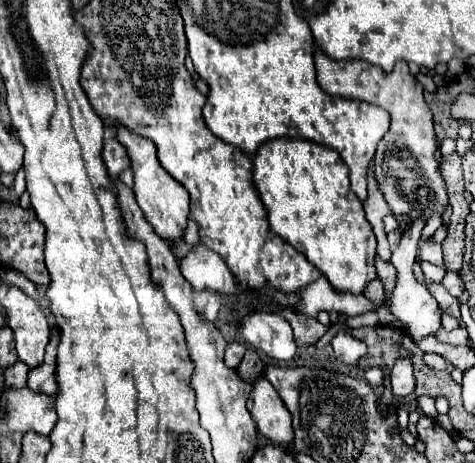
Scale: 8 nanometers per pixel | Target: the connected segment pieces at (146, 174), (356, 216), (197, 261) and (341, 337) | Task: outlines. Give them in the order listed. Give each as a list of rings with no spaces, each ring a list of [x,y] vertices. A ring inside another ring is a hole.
[[[117,126],[117,140],[127,148],[129,158],[131,158],[131,170],[135,176],[135,198],[139,208],[145,214],[145,220],[153,226],[155,234],[163,238],[169,248],[173,248],[177,242],[183,242],[183,232],[189,222],[189,196],[187,192],[179,186],[179,182],[173,180],[173,176],[167,176],[165,168],[159,164],[157,154],[155,154],[155,144],[143,136],[135,136],[133,132],[127,132],[123,126]]]
[[[299,138],[269,140],[261,144],[255,154],[255,186],[259,188],[259,196],[263,196],[271,230],[283,240],[287,240],[287,244],[303,252],[303,256],[307,256],[307,260],[327,276],[335,290],[361,294],[363,284],[377,278],[377,240],[373,228],[365,218],[363,202],[359,202],[357,194],[349,188],[349,168],[333,148]]]
[[[203,244],[195,246],[195,250],[181,260],[181,272],[191,282],[193,290],[211,288],[221,296],[237,294],[235,276],[231,274],[223,258]]]
[[[343,330],[331,340],[331,344],[335,350],[335,358],[343,364],[359,364],[359,360],[367,354],[367,346]]]

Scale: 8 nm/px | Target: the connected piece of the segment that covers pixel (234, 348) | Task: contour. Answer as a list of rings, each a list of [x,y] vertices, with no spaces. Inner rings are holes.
[[[231,342],[225,350],[225,364],[231,366],[231,368],[237,368],[243,360],[243,352],[245,352],[245,346],[239,344],[239,342]]]

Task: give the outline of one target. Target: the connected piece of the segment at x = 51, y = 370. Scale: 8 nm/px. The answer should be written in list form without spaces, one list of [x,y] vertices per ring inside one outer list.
[[[53,334],[47,346],[47,354],[41,366],[37,366],[35,370],[29,370],[29,380],[27,386],[33,392],[43,392],[49,396],[55,396],[57,390],[57,382],[55,382],[55,348],[59,344],[59,336]]]

